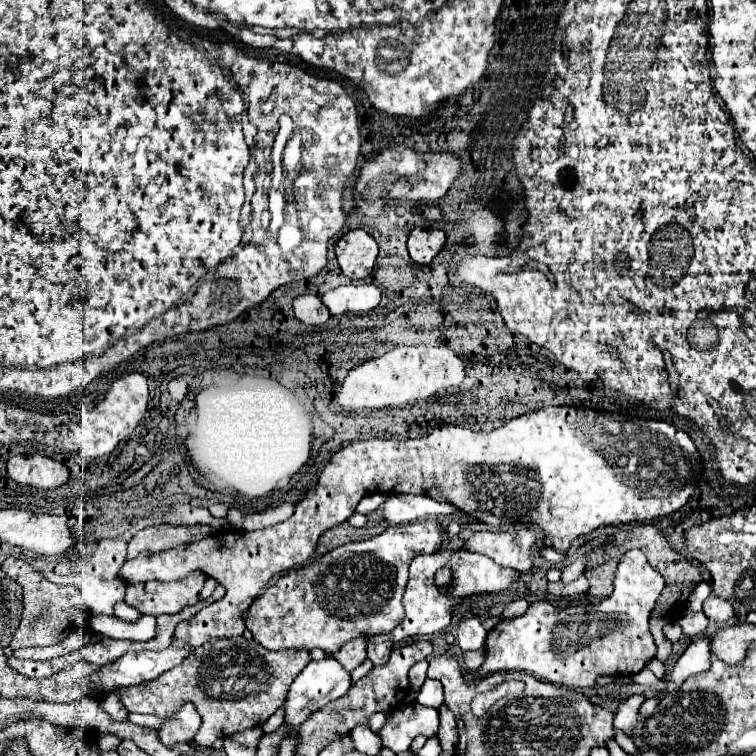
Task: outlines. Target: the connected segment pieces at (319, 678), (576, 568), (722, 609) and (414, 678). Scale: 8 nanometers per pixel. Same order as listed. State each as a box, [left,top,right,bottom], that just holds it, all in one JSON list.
[[284,656,352,728],[562,556,586,582],[702,594,734,622],[410,660,428,692]]

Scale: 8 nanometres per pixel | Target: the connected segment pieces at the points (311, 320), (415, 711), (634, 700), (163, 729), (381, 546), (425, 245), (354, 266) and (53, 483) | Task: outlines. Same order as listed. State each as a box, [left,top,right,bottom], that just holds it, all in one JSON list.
[[294,294,330,326],[378,702,440,754],[614,696,646,734],[156,704,200,746],[246,520,446,654],[408,228,444,264],[334,230,378,280],[6,454,70,490]]

